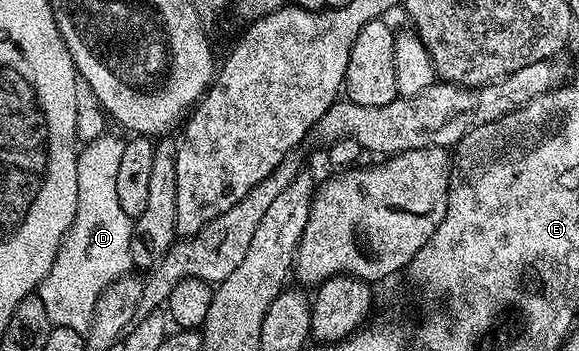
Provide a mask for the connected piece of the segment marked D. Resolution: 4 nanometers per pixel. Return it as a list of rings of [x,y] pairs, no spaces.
[[[110,136],[97,137],[78,154],[76,219],[62,238],[52,271],[44,275],[36,290],[44,303],[44,311],[48,311],[51,326],[68,327],[83,335],[90,329],[102,293],[132,269],[130,244],[134,223],[131,217],[124,215],[124,207],[120,207],[116,196],[116,175],[126,141]]]

